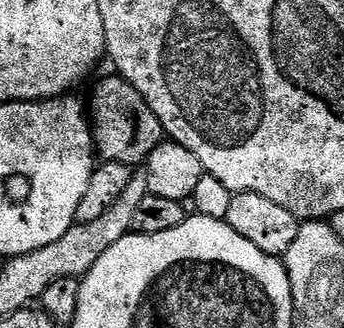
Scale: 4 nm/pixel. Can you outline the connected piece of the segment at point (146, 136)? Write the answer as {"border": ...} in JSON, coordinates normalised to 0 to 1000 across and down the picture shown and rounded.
{"border":[[[320,223],[273,265],[256,302],[256,360],[262,396],[273,405],[273,457],[299,497],[349,491],[381,503],[422,500],[424,485],[477,430],[465,357],[430,332],[430,308],[395,284],[372,244],[340,223]]]}

